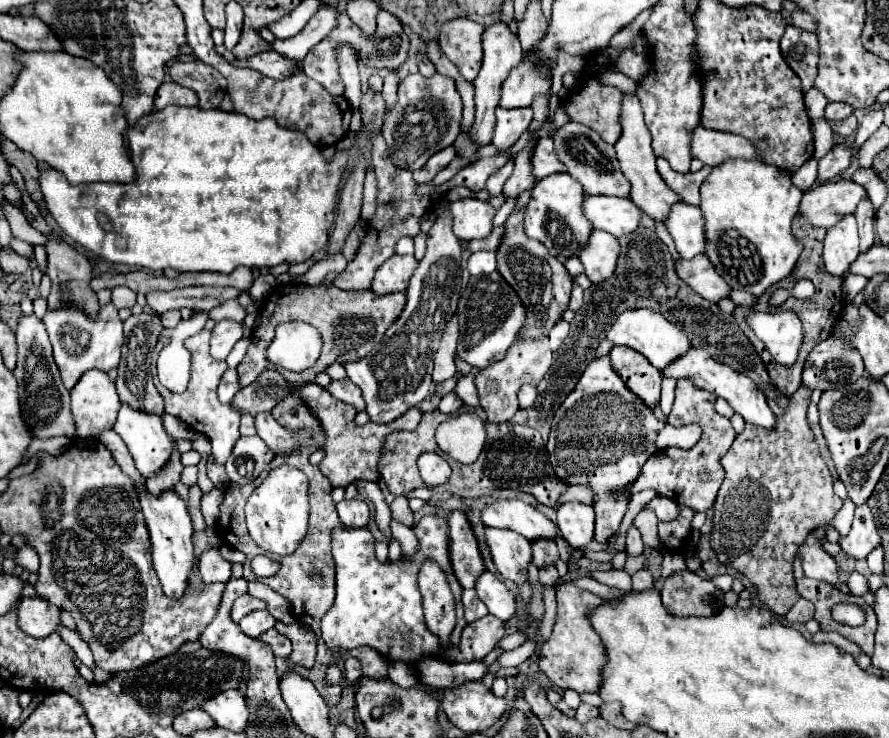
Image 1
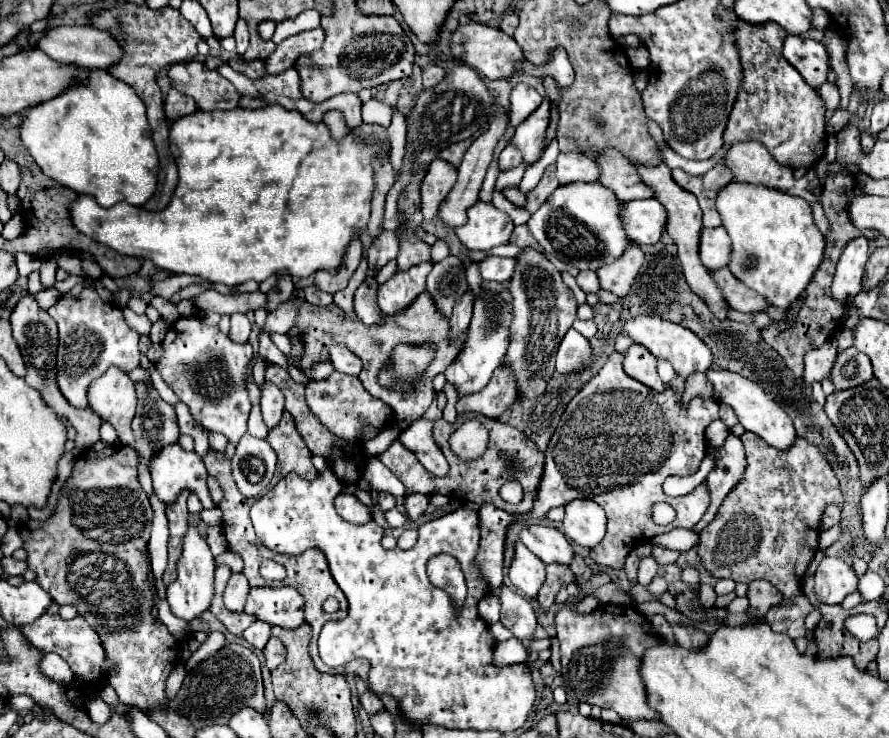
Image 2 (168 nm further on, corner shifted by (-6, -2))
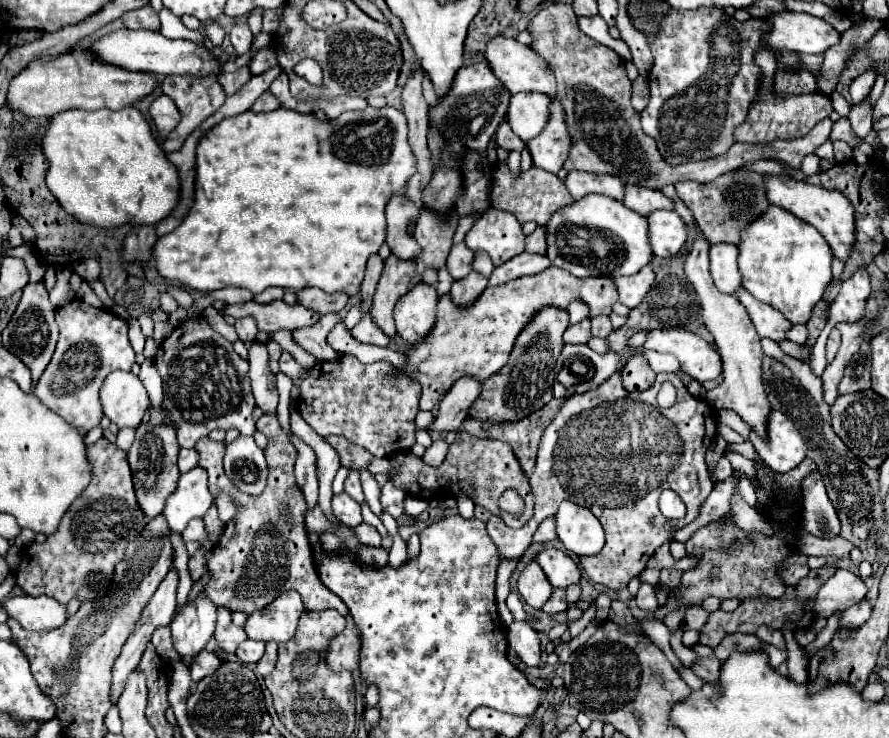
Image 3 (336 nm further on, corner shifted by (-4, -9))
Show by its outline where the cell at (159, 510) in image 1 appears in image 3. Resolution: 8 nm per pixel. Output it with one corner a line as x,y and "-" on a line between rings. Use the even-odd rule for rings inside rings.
199,593
195,601
185,603
185,607
179,609
175,621
171,623
173,647
187,667
213,637
215,613
217,609
211,599
207,599
205,593

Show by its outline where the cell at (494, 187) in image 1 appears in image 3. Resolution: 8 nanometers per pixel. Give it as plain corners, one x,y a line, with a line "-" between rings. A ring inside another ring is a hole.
503,119
503,123
499,125
499,129
497,129
497,133
495,133
495,139
497,139
497,143
503,147
503,149
507,149
507,151
521,151
523,147
525,147
525,143
521,143
517,137
515,137
515,133
511,131
511,127
509,127
509,123
507,123
507,119

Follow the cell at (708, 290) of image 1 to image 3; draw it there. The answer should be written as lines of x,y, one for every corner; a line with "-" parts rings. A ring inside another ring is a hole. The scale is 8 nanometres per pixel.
739,289
735,297
745,305
759,337
773,339
775,343
781,343
787,339
787,331
791,329
791,323
777,309
773,309
767,303
761,303
759,299
755,299
745,289

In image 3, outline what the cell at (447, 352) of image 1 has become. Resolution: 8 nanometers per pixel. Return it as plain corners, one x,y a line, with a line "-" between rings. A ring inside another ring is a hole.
471,271
467,277
453,283
451,297
459,307
469,307
483,293
485,287
487,287
487,277

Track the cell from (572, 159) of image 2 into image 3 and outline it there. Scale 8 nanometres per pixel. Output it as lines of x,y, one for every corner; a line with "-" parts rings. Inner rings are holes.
569,171
565,185
575,199
583,199
589,193
601,193
623,201
623,183
611,175
585,173
585,171

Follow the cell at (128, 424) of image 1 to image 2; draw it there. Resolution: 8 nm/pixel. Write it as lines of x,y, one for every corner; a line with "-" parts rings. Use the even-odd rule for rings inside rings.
179,442
161,448
161,452
149,460
149,472
153,490
165,504
173,502
177,494
187,488
199,496
203,508
215,508
205,484
207,470
203,460
195,452
185,452

